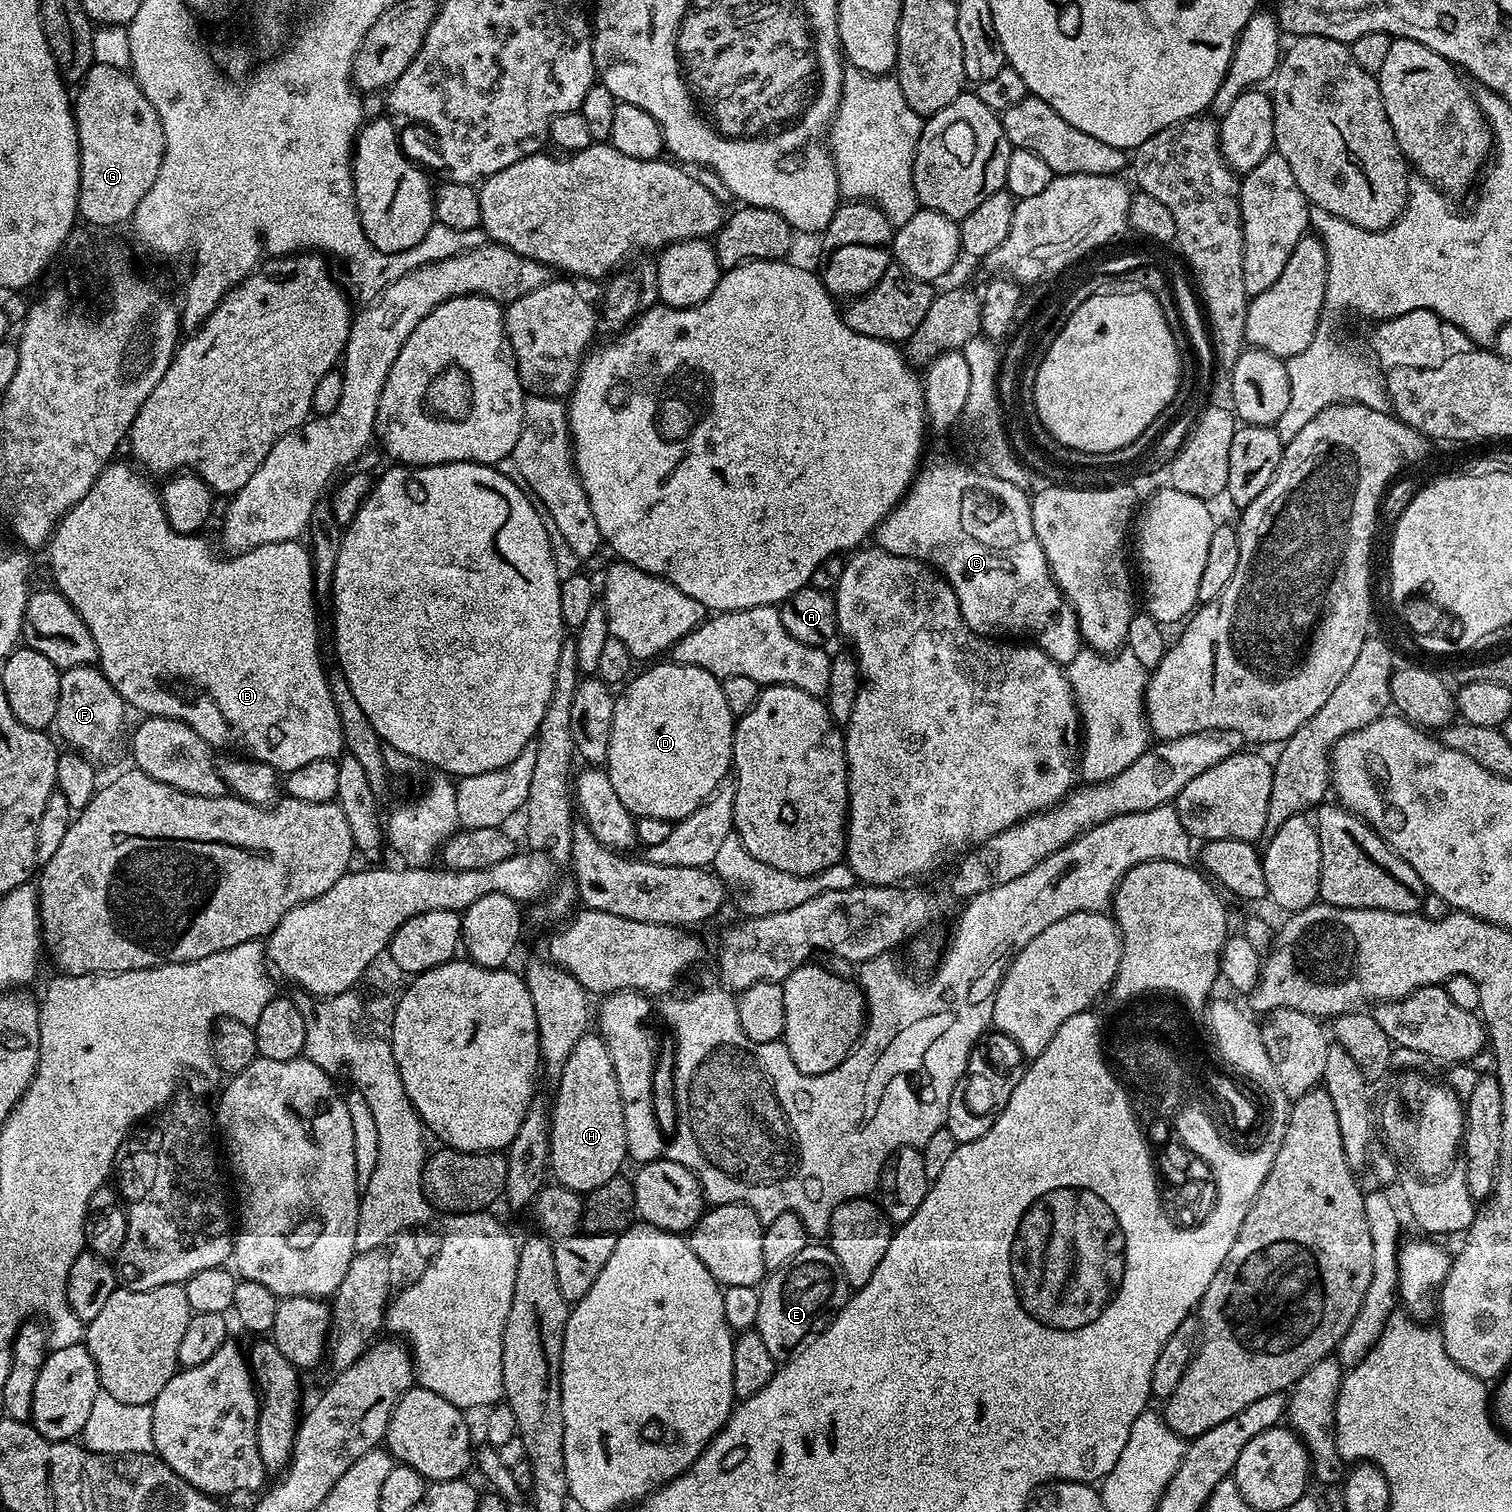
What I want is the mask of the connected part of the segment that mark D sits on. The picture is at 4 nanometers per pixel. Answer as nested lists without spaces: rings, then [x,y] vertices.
[[[665,662],[665,664],[653,663],[651,666],[653,668],[648,668],[644,673],[639,676],[639,674],[633,675],[631,679],[623,685],[622,691],[624,693],[619,693],[616,696],[616,705],[614,706],[614,718],[612,719],[612,733],[610,734],[610,754],[608,755],[608,763],[606,765],[606,771],[610,782],[614,786],[615,792],[618,793],[618,798],[622,798],[622,806],[631,812],[633,817],[639,818],[642,816],[649,816],[650,818],[662,818],[663,820],[671,820],[673,822],[678,820],[685,820],[690,814],[694,814],[694,810],[698,810],[698,806],[702,806],[706,802],[706,798],[710,798],[710,794],[720,782],[724,780],[725,777],[729,775],[730,769],[732,768],[732,733],[734,731],[734,717],[730,706],[726,706],[726,694],[724,693],[724,685],[721,681],[717,680],[714,674],[710,674],[706,670],[702,670],[698,666],[682,666],[681,664],[673,664],[671,662]]]

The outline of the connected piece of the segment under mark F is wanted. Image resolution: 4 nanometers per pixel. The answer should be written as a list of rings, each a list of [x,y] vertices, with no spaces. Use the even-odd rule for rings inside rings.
[[[87,664],[61,671],[54,732],[61,741],[64,739],[68,743],[65,745],[69,749],[79,752],[93,762],[110,759],[115,754],[120,739],[123,736],[125,739],[126,736],[124,712],[126,713],[124,700],[118,694],[118,690],[110,686],[99,667]]]

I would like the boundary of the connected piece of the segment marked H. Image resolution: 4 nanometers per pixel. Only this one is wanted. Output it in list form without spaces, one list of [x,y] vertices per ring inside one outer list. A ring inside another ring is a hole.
[[[586,1034],[582,1038],[578,1038],[578,1046],[574,1046],[574,1050],[570,1050],[570,1058],[566,1058],[566,1066],[562,1070],[556,1088],[556,1105],[553,1103],[550,1108],[550,1131],[548,1134],[548,1163],[550,1172],[555,1183],[561,1184],[563,1188],[569,1188],[581,1194],[587,1194],[596,1187],[602,1186],[604,1182],[609,1182],[615,1176],[621,1175],[623,1164],[626,1164],[628,1151],[626,1150],[626,1122],[622,1122],[622,1098],[618,1094],[618,1078],[614,1078],[614,1062],[610,1058],[610,1054],[604,1045],[604,1039],[598,1034]]]

